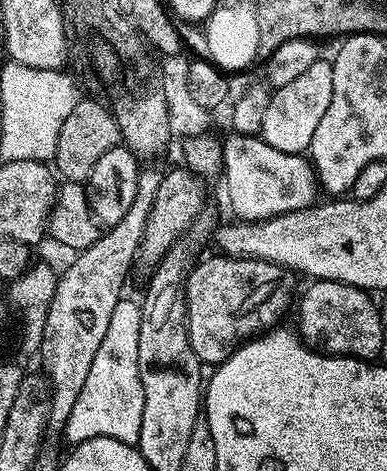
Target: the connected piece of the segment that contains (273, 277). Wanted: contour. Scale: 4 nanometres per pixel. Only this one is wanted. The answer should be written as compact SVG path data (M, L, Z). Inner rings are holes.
M219 252L213 253L213 258L204 258L193 265L188 271L188 279L184 285L186 296L186 320L190 348L194 348L194 356L202 363L219 366L236 351L241 342L248 341L253 336L259 336L276 322L288 310L288 301L292 298L292 286L287 282L284 267L267 262L261 258L229 258Z

